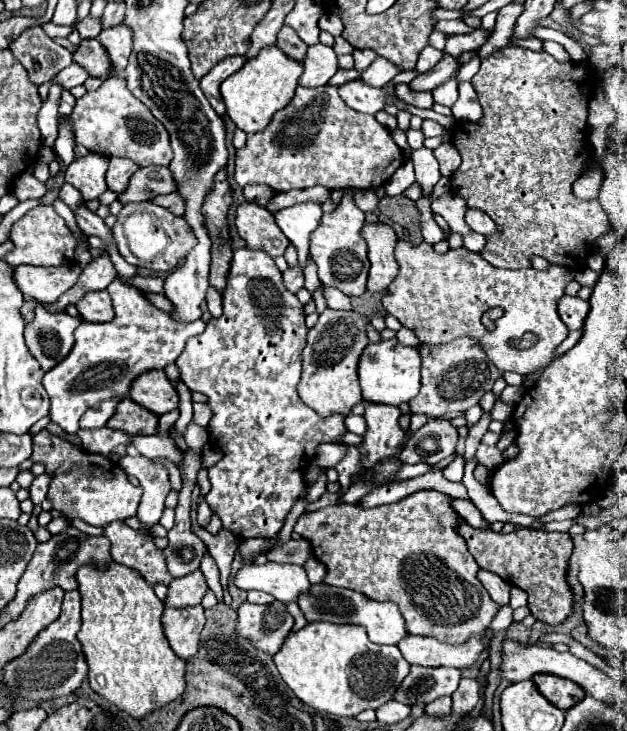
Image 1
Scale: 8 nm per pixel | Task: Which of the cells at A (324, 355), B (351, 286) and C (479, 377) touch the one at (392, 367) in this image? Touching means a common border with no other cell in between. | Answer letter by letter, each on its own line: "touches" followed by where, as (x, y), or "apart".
A: touches (357, 372)
B: apart
C: touches (419, 373)

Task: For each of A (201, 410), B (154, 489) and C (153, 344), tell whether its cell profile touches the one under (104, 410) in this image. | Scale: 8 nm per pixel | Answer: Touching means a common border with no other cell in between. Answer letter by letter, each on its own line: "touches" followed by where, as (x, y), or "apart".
A: apart
B: apart
C: touches (93, 407)

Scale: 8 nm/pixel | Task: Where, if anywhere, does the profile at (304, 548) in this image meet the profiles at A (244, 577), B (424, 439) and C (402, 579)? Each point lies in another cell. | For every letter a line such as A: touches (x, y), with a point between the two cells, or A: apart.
A: touches (286, 562)
B: apart
C: touches (309, 543)

